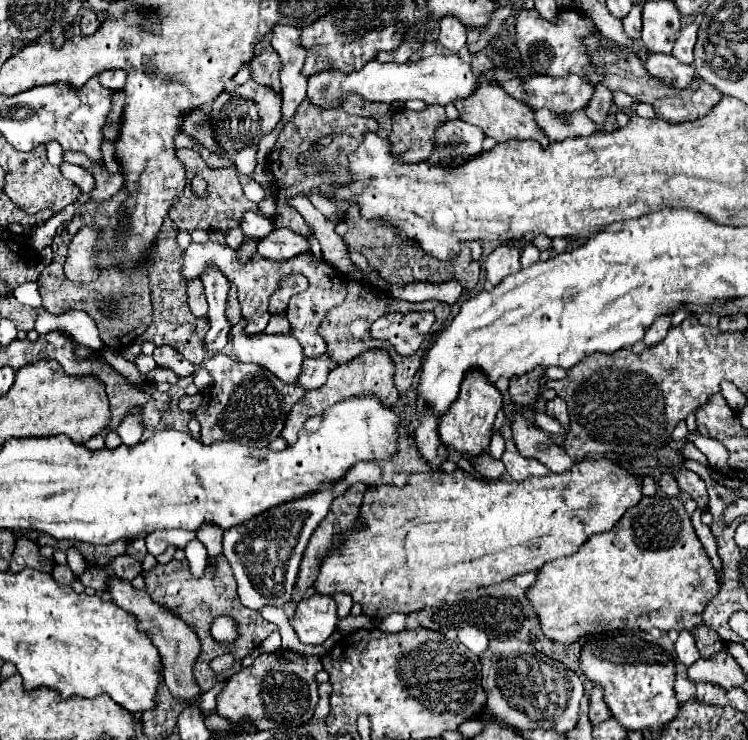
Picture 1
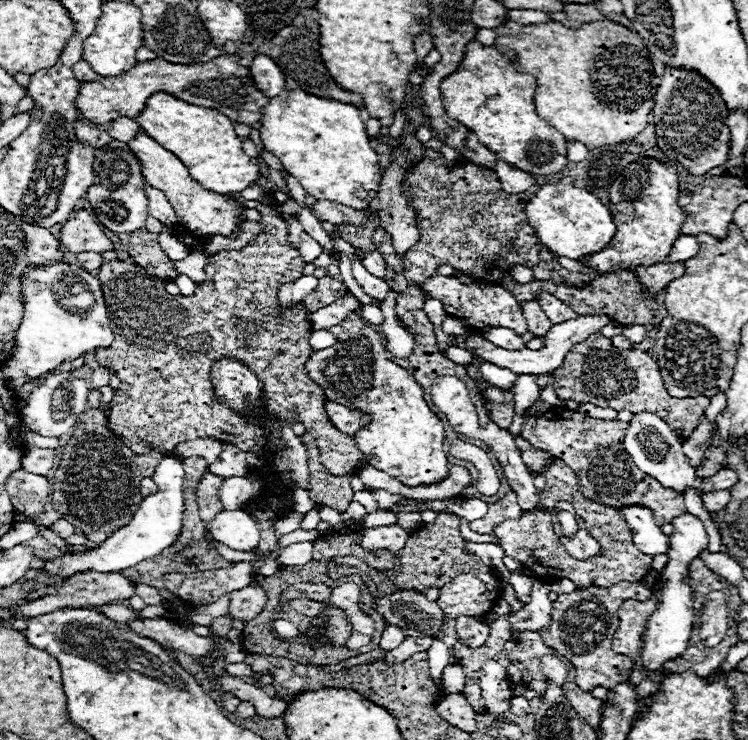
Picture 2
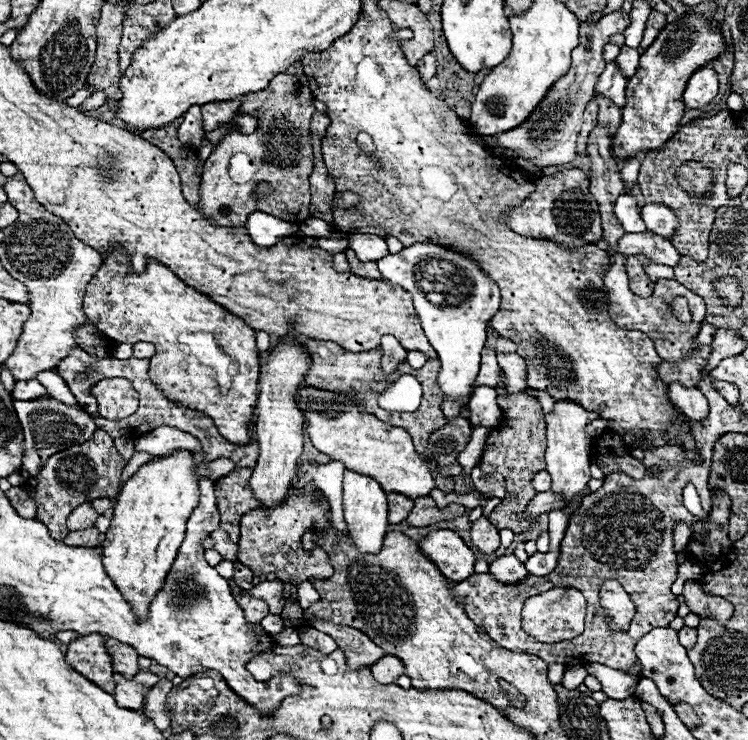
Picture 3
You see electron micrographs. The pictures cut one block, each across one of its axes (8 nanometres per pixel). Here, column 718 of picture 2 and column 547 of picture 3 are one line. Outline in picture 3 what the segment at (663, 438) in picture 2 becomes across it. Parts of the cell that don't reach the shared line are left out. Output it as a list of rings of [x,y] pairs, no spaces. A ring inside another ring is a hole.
[[[542,470],[542,472],[538,472],[538,474],[534,476],[532,484],[534,484],[534,488],[536,488],[538,492],[546,492],[546,490],[550,490],[550,486],[552,486],[552,478],[550,478],[550,474],[548,474],[546,470]]]

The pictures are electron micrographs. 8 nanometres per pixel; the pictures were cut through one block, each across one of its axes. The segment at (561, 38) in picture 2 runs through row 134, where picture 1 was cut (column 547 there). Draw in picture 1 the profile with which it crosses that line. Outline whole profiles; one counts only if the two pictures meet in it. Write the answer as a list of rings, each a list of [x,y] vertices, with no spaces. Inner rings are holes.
[[[644,496],[638,506],[630,508],[612,530],[594,534],[578,554],[548,562],[538,572],[536,584],[528,590],[528,598],[536,608],[542,632],[558,644],[572,644],[584,634],[598,634],[608,630],[692,630],[702,624],[706,604],[718,594],[716,570],[700,544],[690,514],[682,500],[658,496]]]

